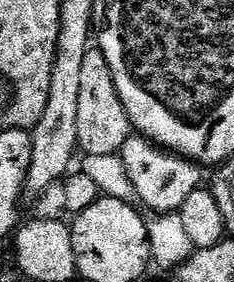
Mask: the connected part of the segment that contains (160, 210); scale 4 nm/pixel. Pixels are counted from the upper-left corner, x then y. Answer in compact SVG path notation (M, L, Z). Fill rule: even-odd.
M139 135L128 137L126 143L122 143L118 156L129 175L130 183L133 184L136 201L145 210L153 209L153 214L179 213L190 191L201 188L202 169L197 162L189 161L187 157L181 157L180 154L165 149L164 146L151 141L149 137Z

